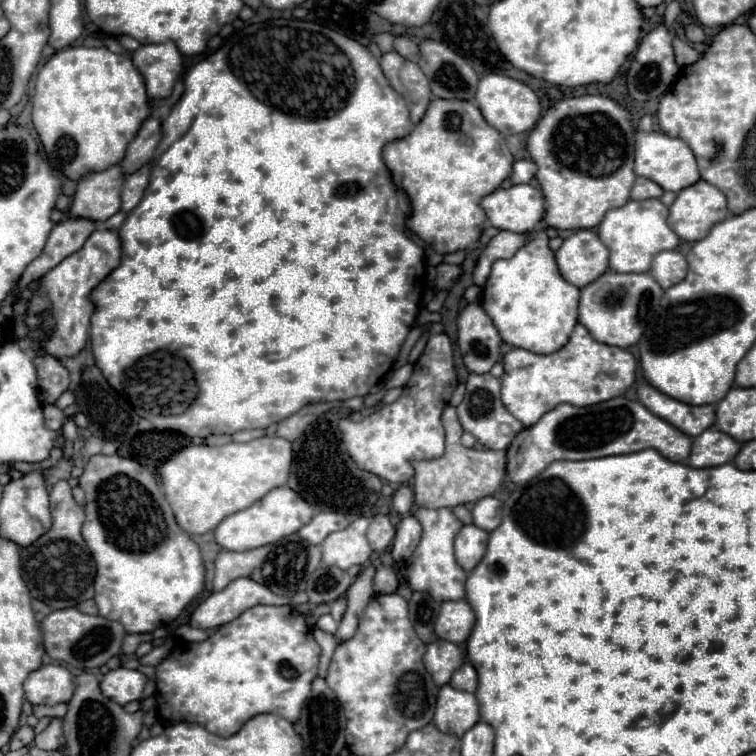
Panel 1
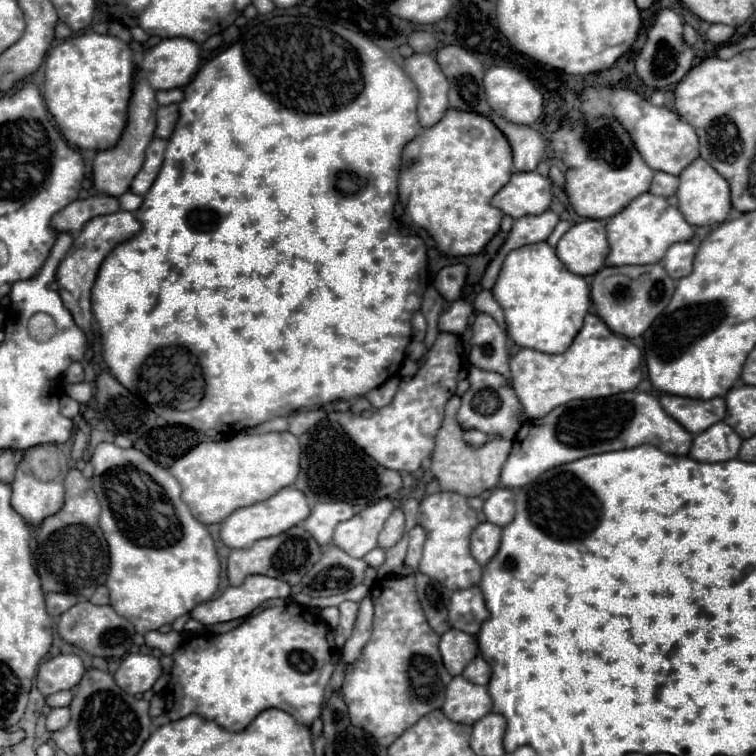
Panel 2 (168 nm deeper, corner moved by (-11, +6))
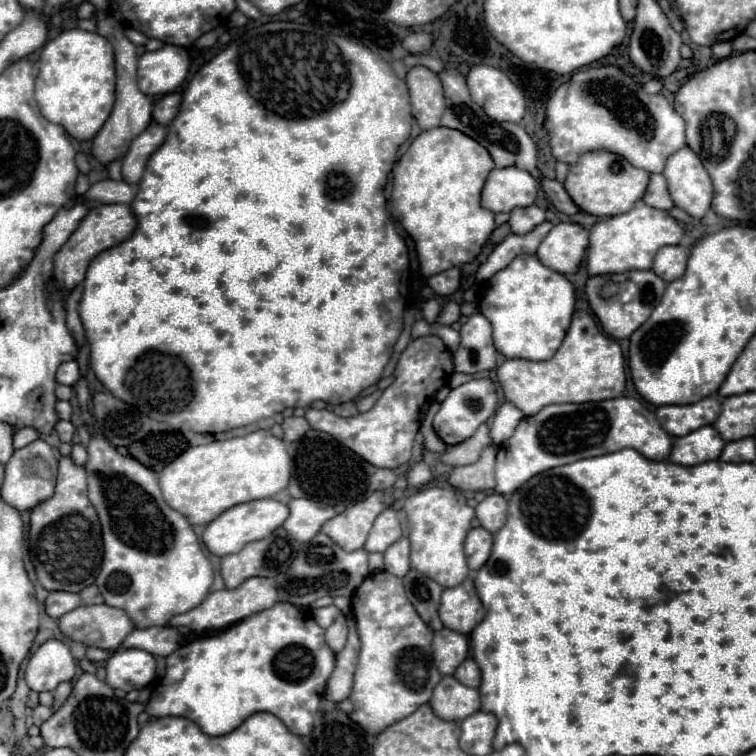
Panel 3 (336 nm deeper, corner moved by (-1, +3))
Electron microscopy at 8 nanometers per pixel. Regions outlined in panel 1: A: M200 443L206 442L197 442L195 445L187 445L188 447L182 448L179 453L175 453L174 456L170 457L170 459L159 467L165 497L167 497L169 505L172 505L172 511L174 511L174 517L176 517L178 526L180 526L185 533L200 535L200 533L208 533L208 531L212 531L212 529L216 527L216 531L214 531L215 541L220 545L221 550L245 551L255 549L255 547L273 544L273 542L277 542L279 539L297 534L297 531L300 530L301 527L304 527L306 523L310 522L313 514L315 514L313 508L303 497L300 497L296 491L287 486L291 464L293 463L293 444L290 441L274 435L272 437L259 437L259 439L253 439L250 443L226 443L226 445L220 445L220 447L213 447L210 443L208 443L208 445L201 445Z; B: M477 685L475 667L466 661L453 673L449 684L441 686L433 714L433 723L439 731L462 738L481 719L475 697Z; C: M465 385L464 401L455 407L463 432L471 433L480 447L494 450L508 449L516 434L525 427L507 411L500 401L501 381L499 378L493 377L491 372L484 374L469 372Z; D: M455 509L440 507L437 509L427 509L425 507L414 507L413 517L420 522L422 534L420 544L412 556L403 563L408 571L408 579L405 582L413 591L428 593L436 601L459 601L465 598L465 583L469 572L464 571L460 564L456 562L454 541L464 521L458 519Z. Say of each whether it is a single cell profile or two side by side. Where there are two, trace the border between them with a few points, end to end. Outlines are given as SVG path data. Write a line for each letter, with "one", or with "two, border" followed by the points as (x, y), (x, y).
A: two, border (286, 486), (272, 488), (249, 506), (228, 514), (216, 527)
B: two, border (449, 683), (453, 688), (460, 688), (474, 694)
C: one
D: one

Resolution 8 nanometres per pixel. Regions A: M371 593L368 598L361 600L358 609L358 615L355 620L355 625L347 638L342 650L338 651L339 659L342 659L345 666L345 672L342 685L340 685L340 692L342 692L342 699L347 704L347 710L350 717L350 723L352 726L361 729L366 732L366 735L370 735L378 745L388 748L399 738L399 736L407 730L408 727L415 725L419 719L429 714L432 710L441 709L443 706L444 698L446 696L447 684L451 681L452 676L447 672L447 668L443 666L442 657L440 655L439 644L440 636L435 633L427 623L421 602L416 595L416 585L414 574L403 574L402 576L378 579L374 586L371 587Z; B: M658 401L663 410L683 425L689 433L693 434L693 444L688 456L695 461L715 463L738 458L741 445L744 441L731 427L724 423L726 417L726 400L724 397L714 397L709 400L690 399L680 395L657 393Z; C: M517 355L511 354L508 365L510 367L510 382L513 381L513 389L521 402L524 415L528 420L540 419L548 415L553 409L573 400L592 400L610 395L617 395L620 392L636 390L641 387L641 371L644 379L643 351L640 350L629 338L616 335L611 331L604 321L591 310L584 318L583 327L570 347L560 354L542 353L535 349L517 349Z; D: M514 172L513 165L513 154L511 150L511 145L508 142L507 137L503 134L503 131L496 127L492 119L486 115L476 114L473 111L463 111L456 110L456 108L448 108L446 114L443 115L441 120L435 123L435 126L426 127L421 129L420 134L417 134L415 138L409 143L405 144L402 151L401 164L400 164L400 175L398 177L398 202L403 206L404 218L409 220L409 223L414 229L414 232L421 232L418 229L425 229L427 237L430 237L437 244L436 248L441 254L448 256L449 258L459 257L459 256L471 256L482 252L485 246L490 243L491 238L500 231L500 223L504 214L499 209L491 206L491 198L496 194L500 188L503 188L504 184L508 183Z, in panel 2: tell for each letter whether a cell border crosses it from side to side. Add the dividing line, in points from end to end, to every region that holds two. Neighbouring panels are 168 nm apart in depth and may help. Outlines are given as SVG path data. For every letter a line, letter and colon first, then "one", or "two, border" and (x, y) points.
A: two, border (368, 597), (373, 605), (370, 637), (362, 647), (358, 657), (352, 663), (346, 664)
B: two, border (723, 422), (715, 422), (694, 436)
C: one
D: one

